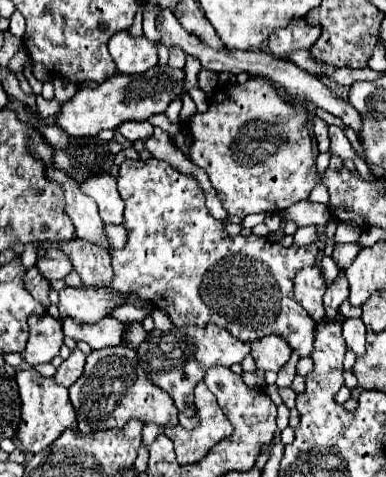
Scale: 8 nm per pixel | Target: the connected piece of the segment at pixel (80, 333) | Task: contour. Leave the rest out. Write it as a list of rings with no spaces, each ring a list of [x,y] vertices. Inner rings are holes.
[[[106,316],[104,320],[96,324],[90,324],[90,326],[86,324],[84,328],[76,328],[72,320],[64,318],[62,328],[64,328],[64,336],[70,336],[74,340],[84,340],[92,350],[100,350],[108,346],[122,346],[126,340],[126,324],[110,316]]]

